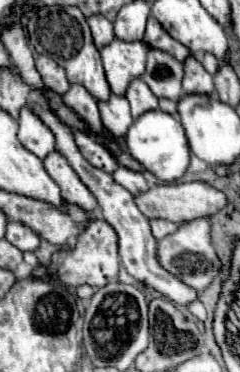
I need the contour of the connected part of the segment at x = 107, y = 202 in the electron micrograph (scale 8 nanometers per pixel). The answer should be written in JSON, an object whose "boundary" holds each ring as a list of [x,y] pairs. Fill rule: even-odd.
{"boundary":[[[33,104],[33,112],[37,114],[37,118],[47,126],[51,128],[53,136],[55,136],[55,150],[59,154],[63,154],[71,168],[75,170],[75,174],[81,178],[81,182],[91,190],[91,194],[97,198],[99,202],[99,214],[115,228],[117,236],[119,236],[119,256],[121,256],[121,264],[125,266],[125,270],[139,282],[143,282],[145,286],[157,290],[159,294],[163,294],[165,298],[169,298],[171,302],[175,304],[189,304],[197,298],[197,292],[189,286],[185,286],[183,282],[179,282],[177,278],[173,278],[173,274],[169,274],[167,270],[163,270],[155,258],[155,248],[157,248],[157,240],[153,238],[151,234],[151,228],[149,228],[149,220],[139,212],[139,208],[135,206],[133,202],[133,194],[129,190],[125,190],[123,186],[119,186],[111,174],[91,166],[81,150],[77,150],[77,144],[75,144],[75,138],[73,138],[73,128],[69,124],[65,124],[63,120],[59,120],[53,110],[49,108],[41,108],[39,104]]]}

